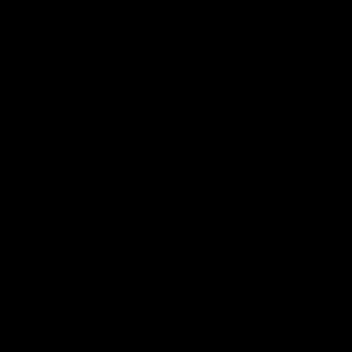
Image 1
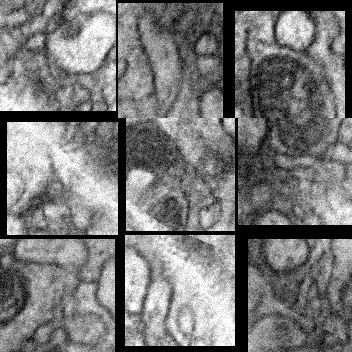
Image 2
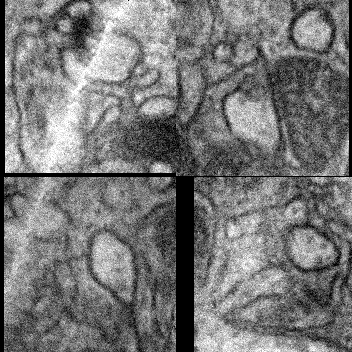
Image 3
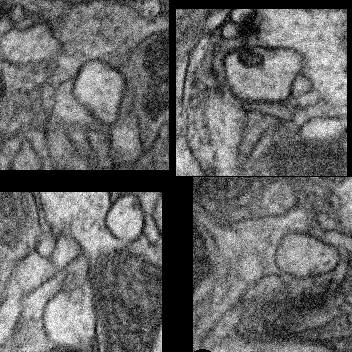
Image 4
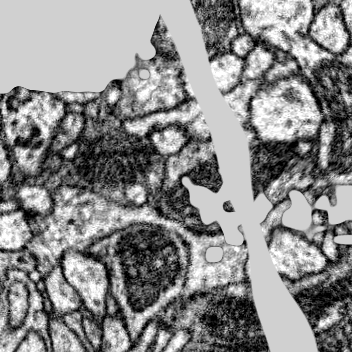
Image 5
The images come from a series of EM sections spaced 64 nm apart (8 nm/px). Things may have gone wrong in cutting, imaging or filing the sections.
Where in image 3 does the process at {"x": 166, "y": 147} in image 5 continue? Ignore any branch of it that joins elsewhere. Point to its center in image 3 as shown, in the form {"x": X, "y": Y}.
{"x": 194, "y": 81}

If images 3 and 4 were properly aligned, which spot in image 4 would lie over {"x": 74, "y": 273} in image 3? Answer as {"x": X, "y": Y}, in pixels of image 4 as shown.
{"x": 54, "y": 95}

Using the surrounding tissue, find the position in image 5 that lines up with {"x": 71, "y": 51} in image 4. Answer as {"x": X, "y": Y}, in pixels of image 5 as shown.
{"x": 48, "y": 239}

